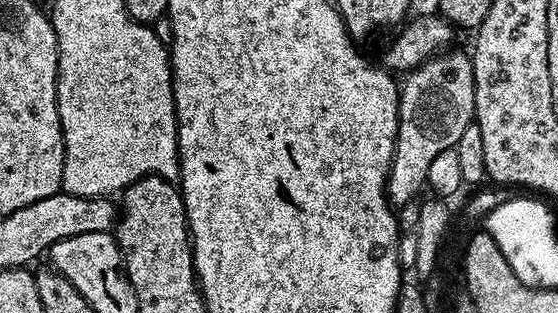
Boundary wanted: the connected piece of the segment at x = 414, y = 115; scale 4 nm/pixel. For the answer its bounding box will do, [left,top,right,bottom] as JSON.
[386,51,476,207]

